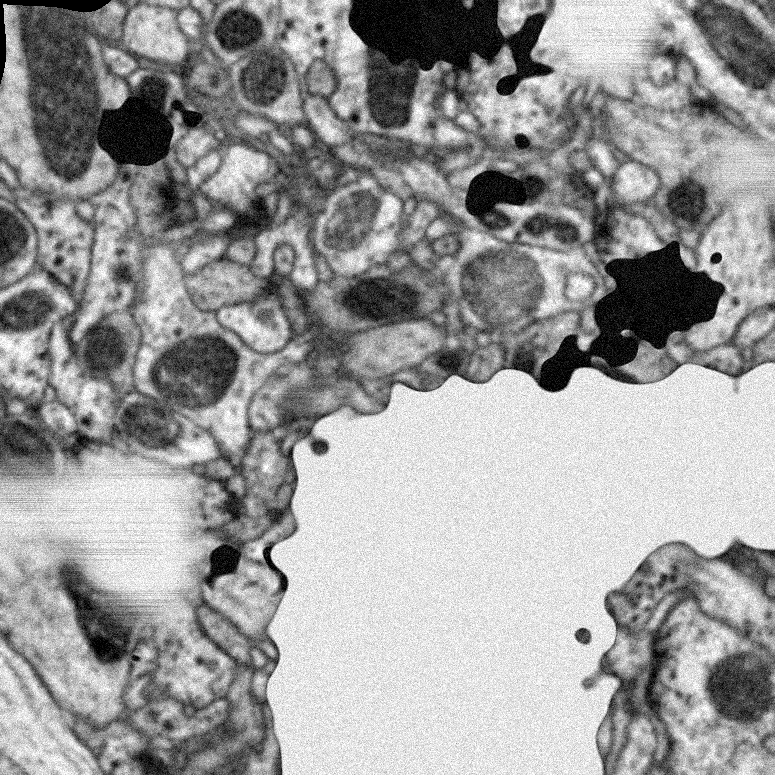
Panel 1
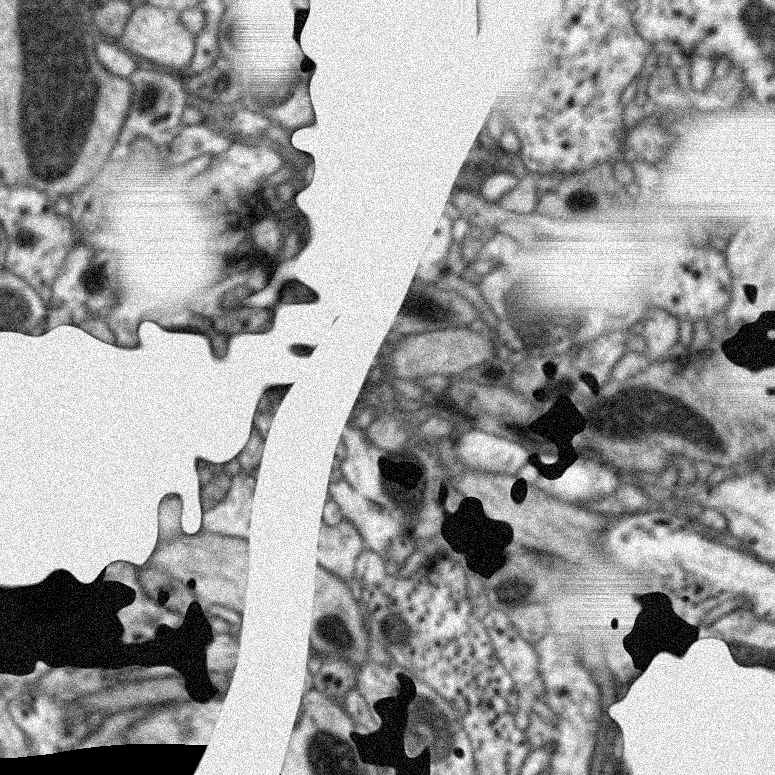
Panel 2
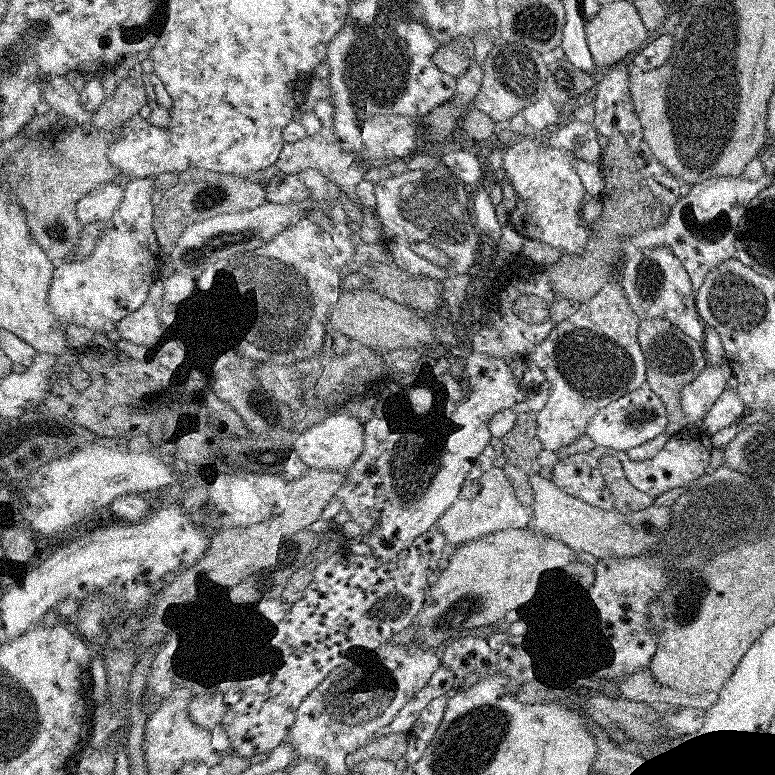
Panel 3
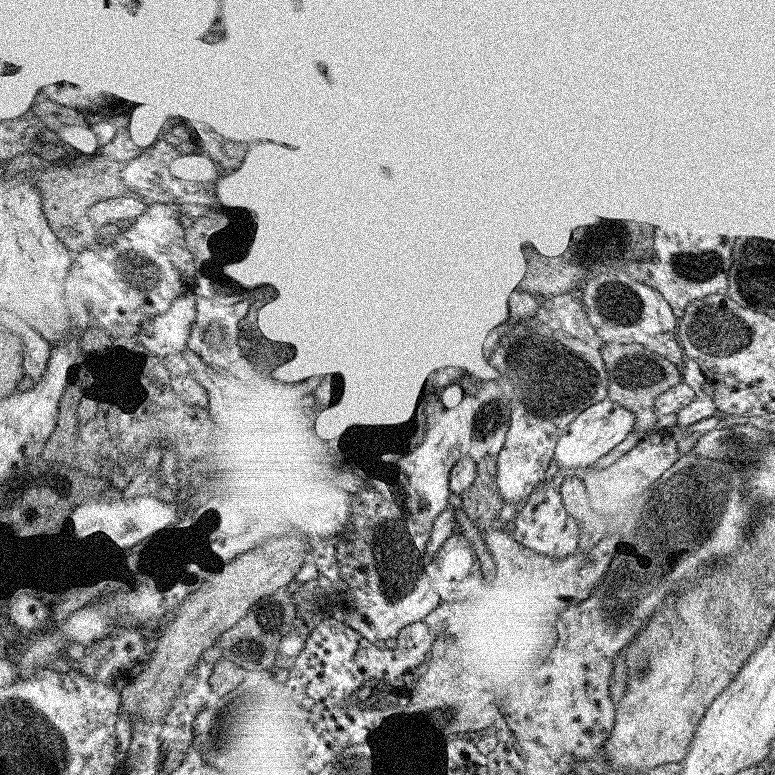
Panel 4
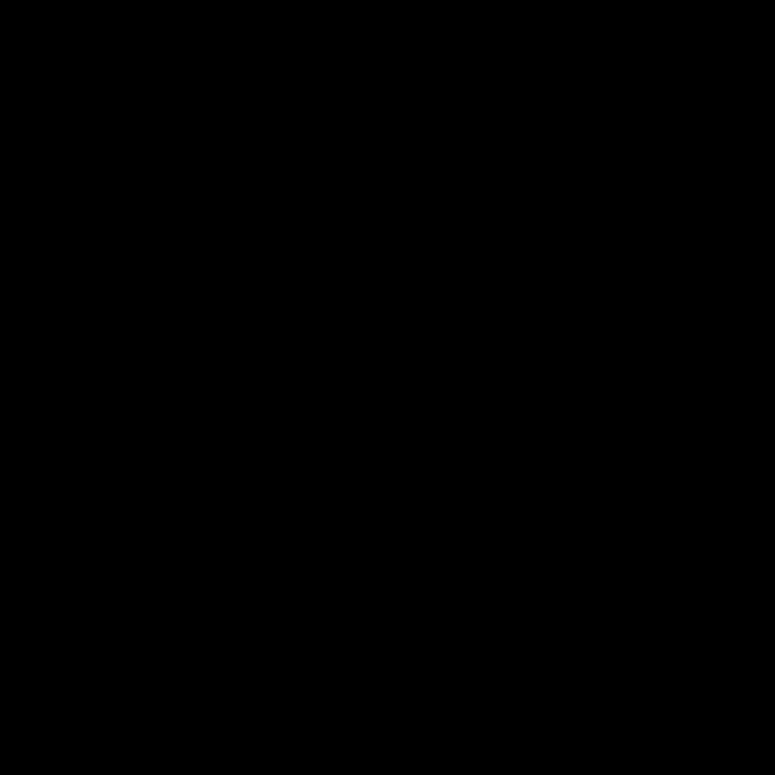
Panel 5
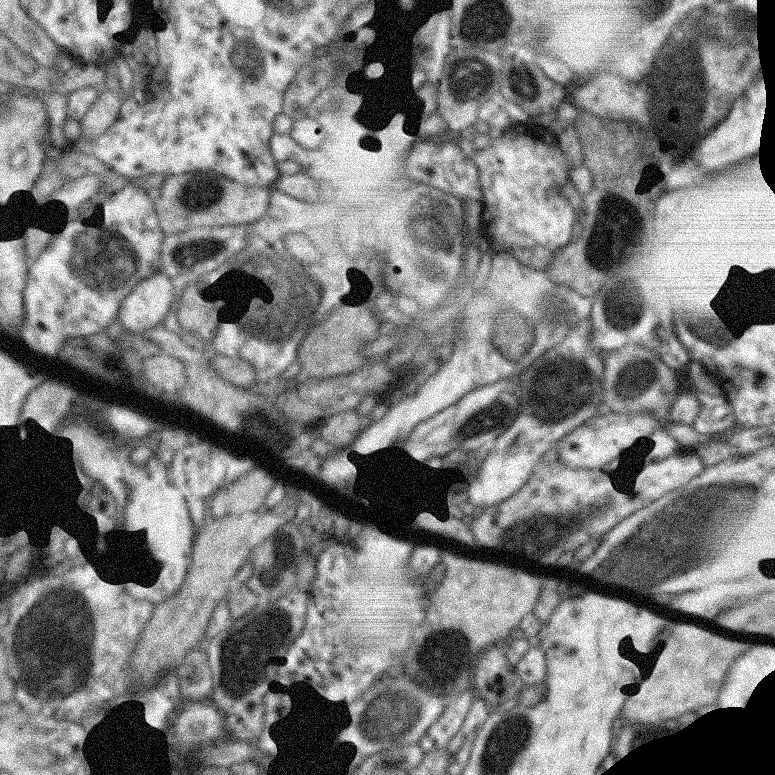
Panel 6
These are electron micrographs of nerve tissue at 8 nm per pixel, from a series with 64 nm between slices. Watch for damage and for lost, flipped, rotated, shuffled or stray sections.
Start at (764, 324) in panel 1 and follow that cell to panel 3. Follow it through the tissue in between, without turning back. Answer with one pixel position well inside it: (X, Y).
(22, 353)

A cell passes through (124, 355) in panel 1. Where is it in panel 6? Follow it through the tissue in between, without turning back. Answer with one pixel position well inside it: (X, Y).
(637, 380)

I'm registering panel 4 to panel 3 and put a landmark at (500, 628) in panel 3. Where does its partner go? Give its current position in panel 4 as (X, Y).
(488, 734)

